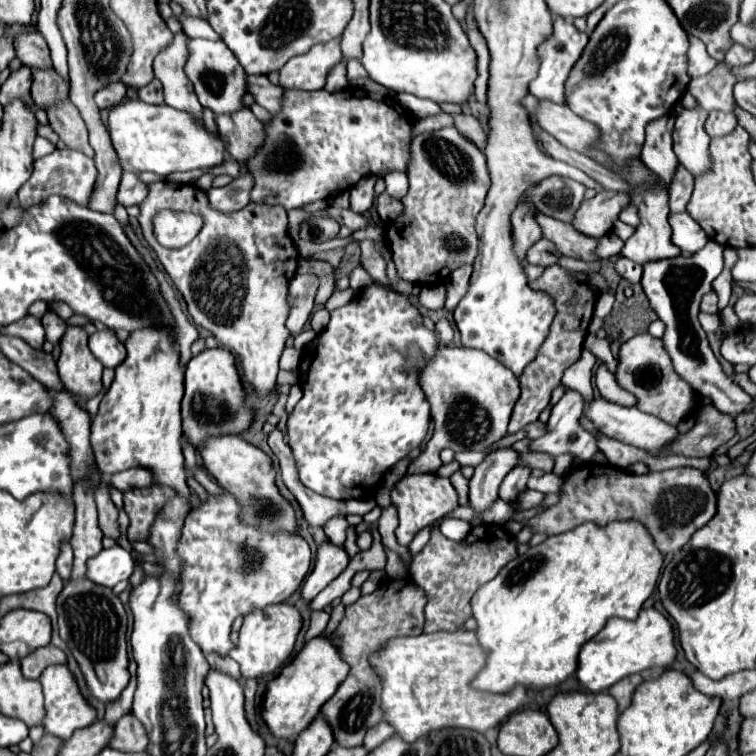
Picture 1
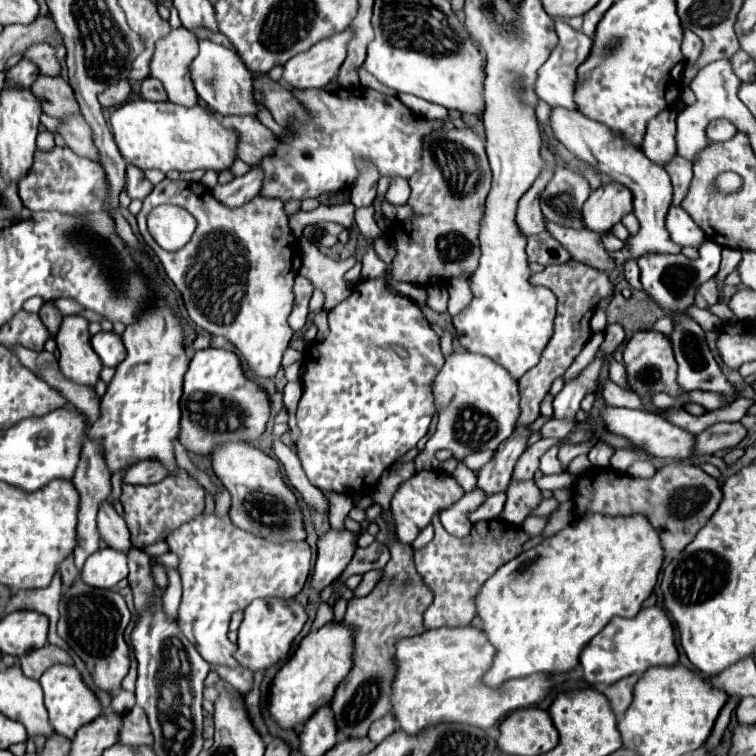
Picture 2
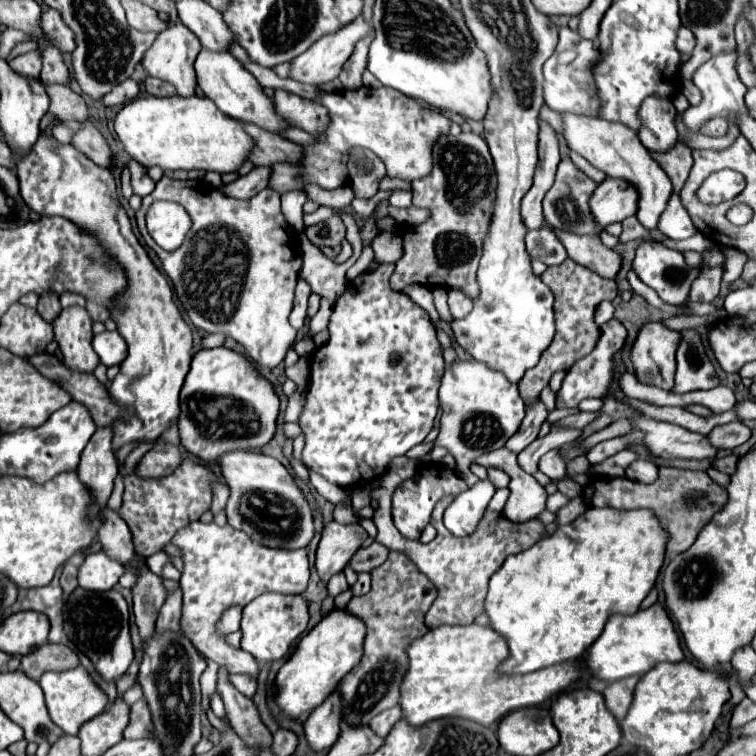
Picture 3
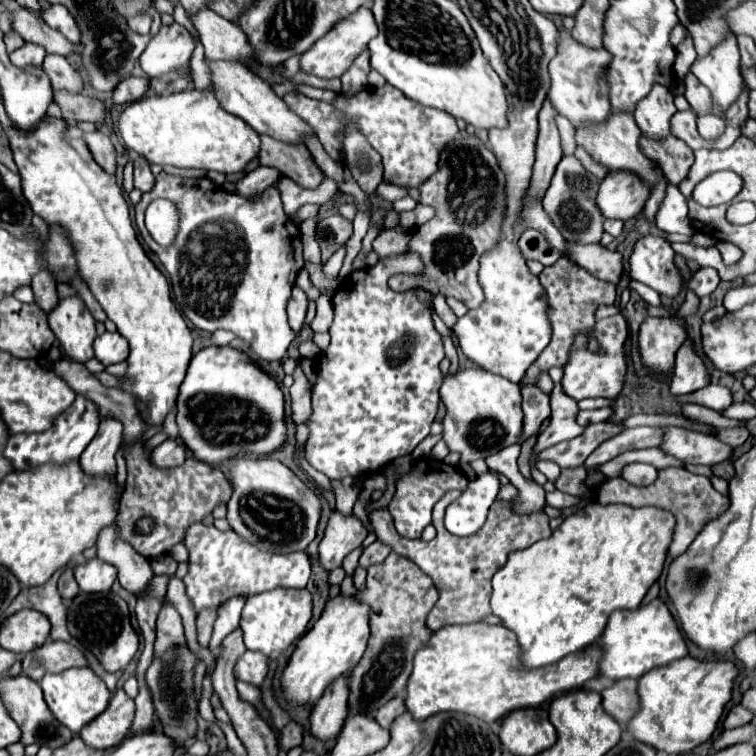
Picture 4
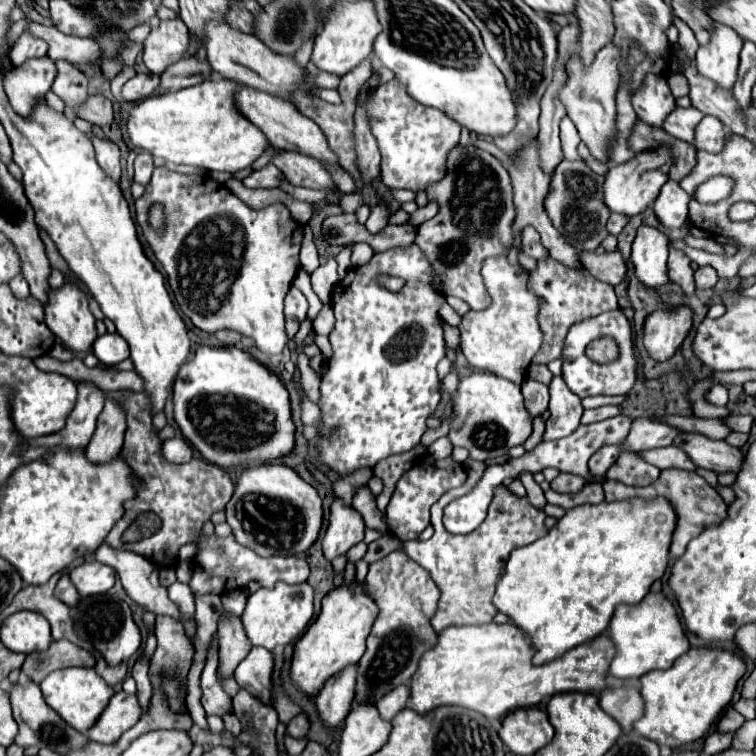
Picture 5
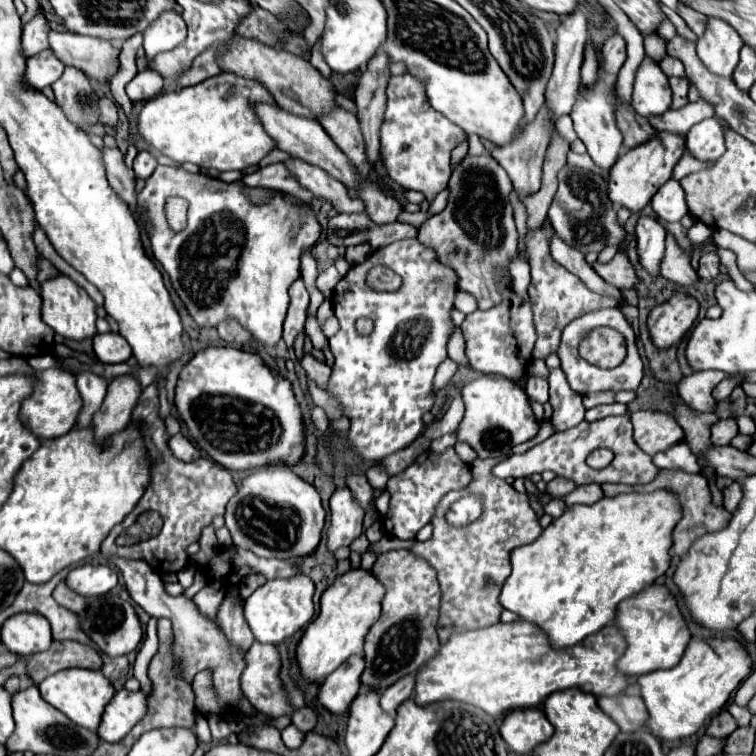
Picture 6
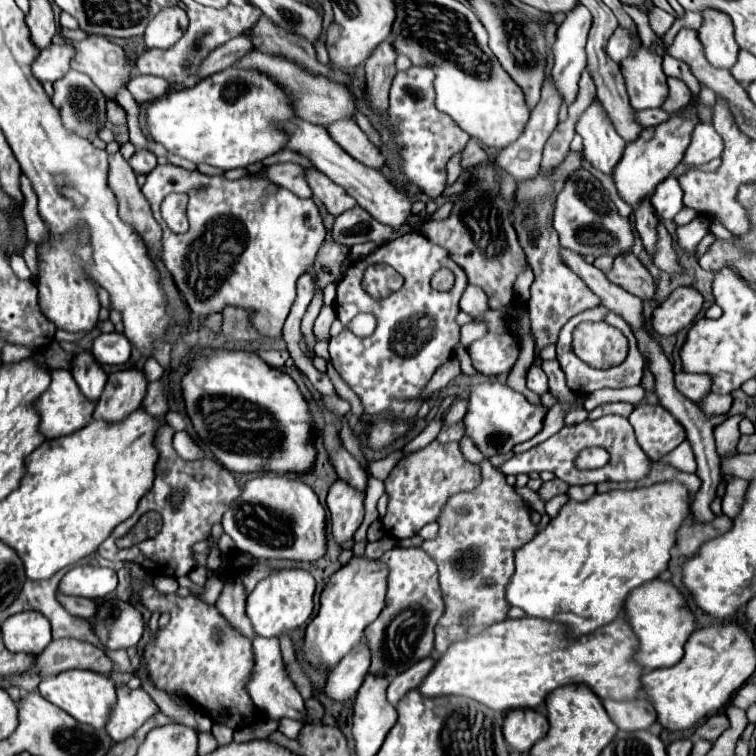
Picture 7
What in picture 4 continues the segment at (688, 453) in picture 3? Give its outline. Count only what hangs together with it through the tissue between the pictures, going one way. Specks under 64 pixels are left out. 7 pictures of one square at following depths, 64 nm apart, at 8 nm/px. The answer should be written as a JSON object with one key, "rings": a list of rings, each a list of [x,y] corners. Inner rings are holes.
{"rings":[[[664,428],[664,442],[660,448],[688,464],[704,464],[710,468],[734,456],[734,450],[716,440],[716,436],[686,428]]]}

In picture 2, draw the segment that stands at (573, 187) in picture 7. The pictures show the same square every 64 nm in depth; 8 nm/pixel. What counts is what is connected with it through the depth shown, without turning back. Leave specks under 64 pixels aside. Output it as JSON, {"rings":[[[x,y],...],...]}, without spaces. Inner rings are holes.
{"rings":[[[560,166],[552,178],[552,182],[542,192],[542,214],[568,228],[582,230],[582,204],[590,196],[590,184],[584,176],[572,172],[566,166]]]}

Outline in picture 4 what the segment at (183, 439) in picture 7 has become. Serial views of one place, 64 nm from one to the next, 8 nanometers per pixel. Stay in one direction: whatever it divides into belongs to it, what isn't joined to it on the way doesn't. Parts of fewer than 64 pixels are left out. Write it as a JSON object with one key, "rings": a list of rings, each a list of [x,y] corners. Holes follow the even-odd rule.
{"rings":[[[166,440],[152,452],[152,462],[160,468],[174,468],[184,464],[186,460],[186,446],[176,440]]]}

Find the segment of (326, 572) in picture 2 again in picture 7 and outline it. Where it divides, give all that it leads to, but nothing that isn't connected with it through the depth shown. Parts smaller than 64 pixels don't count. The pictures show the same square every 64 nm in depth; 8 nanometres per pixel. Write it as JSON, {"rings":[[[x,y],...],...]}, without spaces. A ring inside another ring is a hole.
{"rings":[[[336,480],[326,498],[326,506],[330,510],[332,520],[332,536],[338,544],[350,540],[356,528],[362,524],[364,518],[364,494],[356,492],[346,480]]]}

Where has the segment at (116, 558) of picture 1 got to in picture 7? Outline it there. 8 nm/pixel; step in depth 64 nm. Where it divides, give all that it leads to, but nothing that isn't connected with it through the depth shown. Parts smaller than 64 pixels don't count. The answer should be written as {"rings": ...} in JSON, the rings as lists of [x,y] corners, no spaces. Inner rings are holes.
{"rings":[[[76,566],[60,580],[60,590],[66,596],[102,598],[118,584],[116,572],[102,566]]]}

